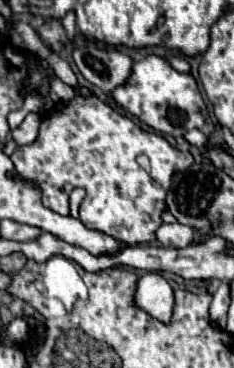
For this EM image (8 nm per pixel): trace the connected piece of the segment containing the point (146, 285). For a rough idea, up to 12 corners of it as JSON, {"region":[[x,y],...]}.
{"region":[[161,274],[139,278],[135,302],[169,324],[173,288]]}

